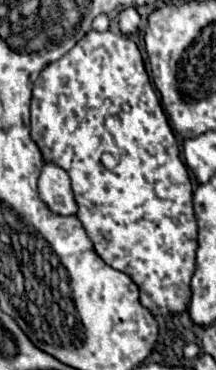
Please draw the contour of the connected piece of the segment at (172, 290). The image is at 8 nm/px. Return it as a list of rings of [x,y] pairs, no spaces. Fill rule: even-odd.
[[[90,31],[86,33],[62,59],[50,63],[42,73],[40,77],[36,79],[34,83],[34,91],[32,91],[32,123],[30,123],[30,129],[32,129],[32,139],[36,141],[36,145],[40,147],[42,151],[42,157],[44,161],[48,163],[56,163],[60,165],[62,169],[68,171],[70,179],[72,179],[72,191],[76,195],[76,203],[78,203],[78,219],[82,221],[88,237],[92,239],[94,243],[94,249],[96,253],[114,269],[126,273],[140,289],[140,303],[154,315],[180,315],[182,311],[186,311],[188,303],[190,303],[190,297],[192,297],[192,291],[190,291],[190,281],[192,281],[192,275],[196,273],[196,249],[198,249],[198,225],[196,225],[196,217],[194,217],[194,205],[192,205],[192,181],[190,181],[190,175],[188,175],[188,169],[180,156],[180,147],[178,145],[172,129],[170,129],[170,123],[162,111],[162,105],[160,105],[160,99],[156,97],[154,93],[154,87],[150,83],[150,77],[144,69],[144,63],[142,63],[142,57],[140,57],[140,51],[136,47],[136,43],[126,37],[126,35],[120,35],[120,33],[112,33],[112,31]],[[102,153],[112,153],[116,159],[118,159],[118,165],[108,171],[102,163],[100,163],[100,155]]]

